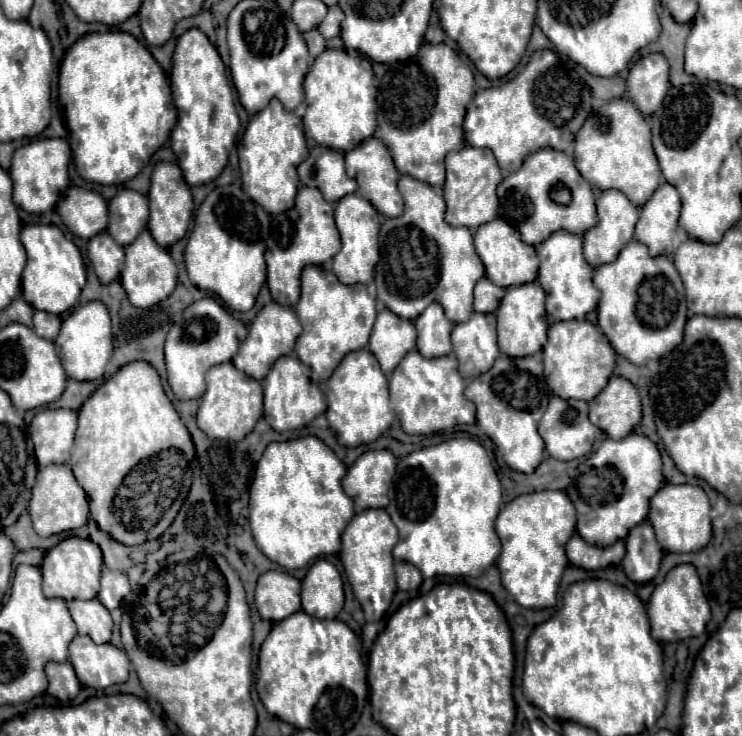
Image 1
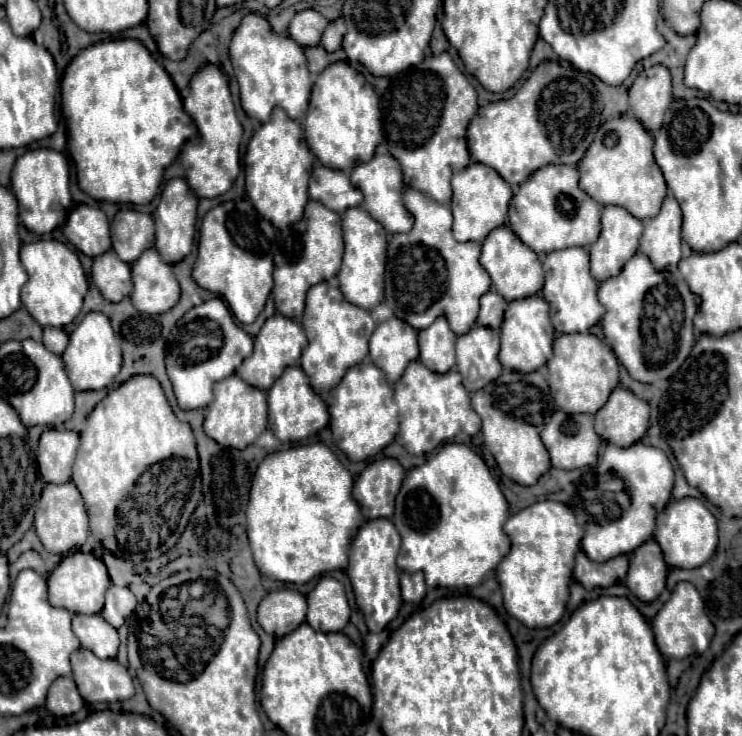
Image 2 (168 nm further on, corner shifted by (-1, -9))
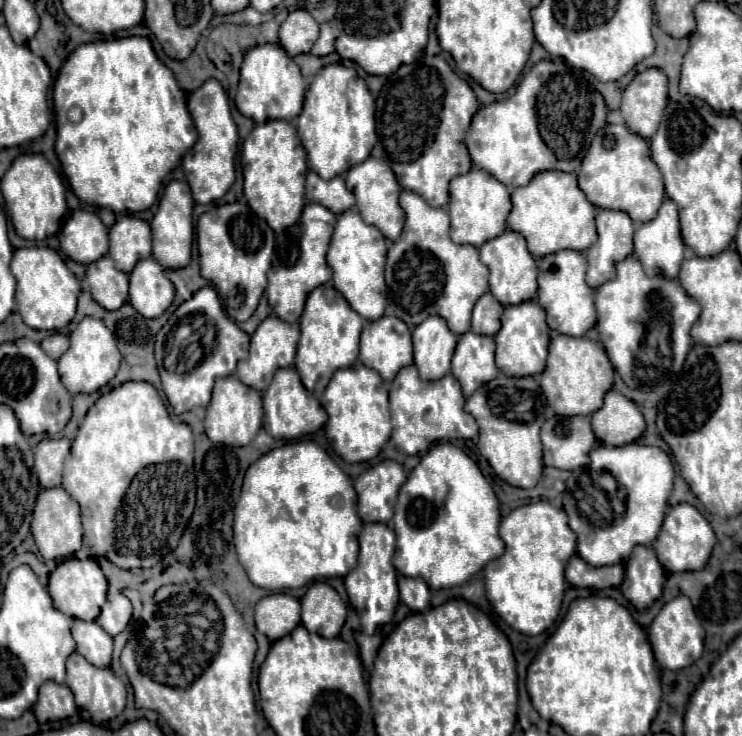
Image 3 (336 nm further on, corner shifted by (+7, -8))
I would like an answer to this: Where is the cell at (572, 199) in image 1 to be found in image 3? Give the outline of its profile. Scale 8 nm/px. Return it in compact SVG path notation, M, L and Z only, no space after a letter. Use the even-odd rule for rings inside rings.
M539 172L527 186L515 188L511 194L511 214L507 226L525 236L527 248L535 258L561 250L587 250L597 240L595 214L597 208L577 186L577 176L567 172Z

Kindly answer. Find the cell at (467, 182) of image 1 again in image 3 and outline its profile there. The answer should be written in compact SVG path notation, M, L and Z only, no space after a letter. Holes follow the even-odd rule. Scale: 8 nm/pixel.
M473 168L463 176L451 180L451 200L449 200L449 216L451 216L451 240L455 244L471 244L481 246L491 238L497 238L505 230L505 220L511 212L509 190L489 172Z

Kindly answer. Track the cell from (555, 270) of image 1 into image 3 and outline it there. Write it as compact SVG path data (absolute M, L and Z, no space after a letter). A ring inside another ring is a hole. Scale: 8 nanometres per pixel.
M577 250L557 252L539 260L539 304L547 312L547 324L551 330L557 330L567 336L583 336L597 322L597 312L593 304L595 290L585 282L587 260L585 254Z

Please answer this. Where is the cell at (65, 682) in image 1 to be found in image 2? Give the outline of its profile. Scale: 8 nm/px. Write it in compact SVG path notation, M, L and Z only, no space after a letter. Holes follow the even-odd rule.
M57 677L47 693L47 711L65 717L77 713L81 707L85 707L85 701L77 691L75 681L71 677Z

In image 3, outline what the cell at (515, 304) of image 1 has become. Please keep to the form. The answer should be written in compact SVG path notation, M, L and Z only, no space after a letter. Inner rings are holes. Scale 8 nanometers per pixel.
M523 302L519 306L507 306L501 316L501 330L495 336L497 352L495 362L501 372L513 378L535 376L545 370L547 346L549 346L549 326L545 322L545 310L535 302Z

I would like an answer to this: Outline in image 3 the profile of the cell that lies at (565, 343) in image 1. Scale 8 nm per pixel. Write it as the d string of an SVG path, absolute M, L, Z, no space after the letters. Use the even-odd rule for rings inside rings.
M557 334L549 344L547 368L541 374L541 390L555 414L589 416L601 408L603 396L613 386L613 374L615 370L605 354L605 348L601 348L601 342Z

